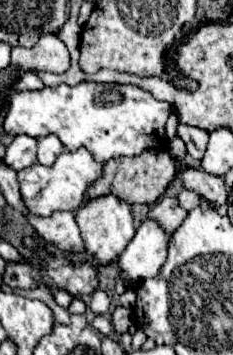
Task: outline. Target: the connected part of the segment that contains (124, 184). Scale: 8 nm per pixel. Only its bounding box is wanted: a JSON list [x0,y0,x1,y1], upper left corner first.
[85,149,175,205]

